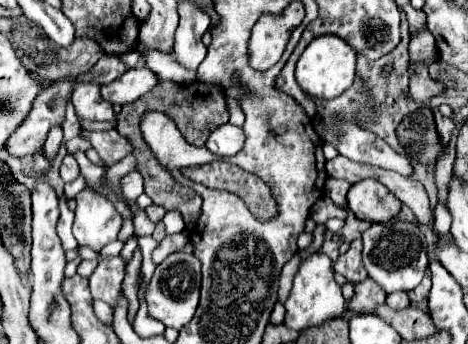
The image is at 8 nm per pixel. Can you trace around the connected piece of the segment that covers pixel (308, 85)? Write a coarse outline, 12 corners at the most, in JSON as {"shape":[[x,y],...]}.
{"shape":[[336,35],[304,49],[296,81],[316,99],[344,93],[356,51]]}

